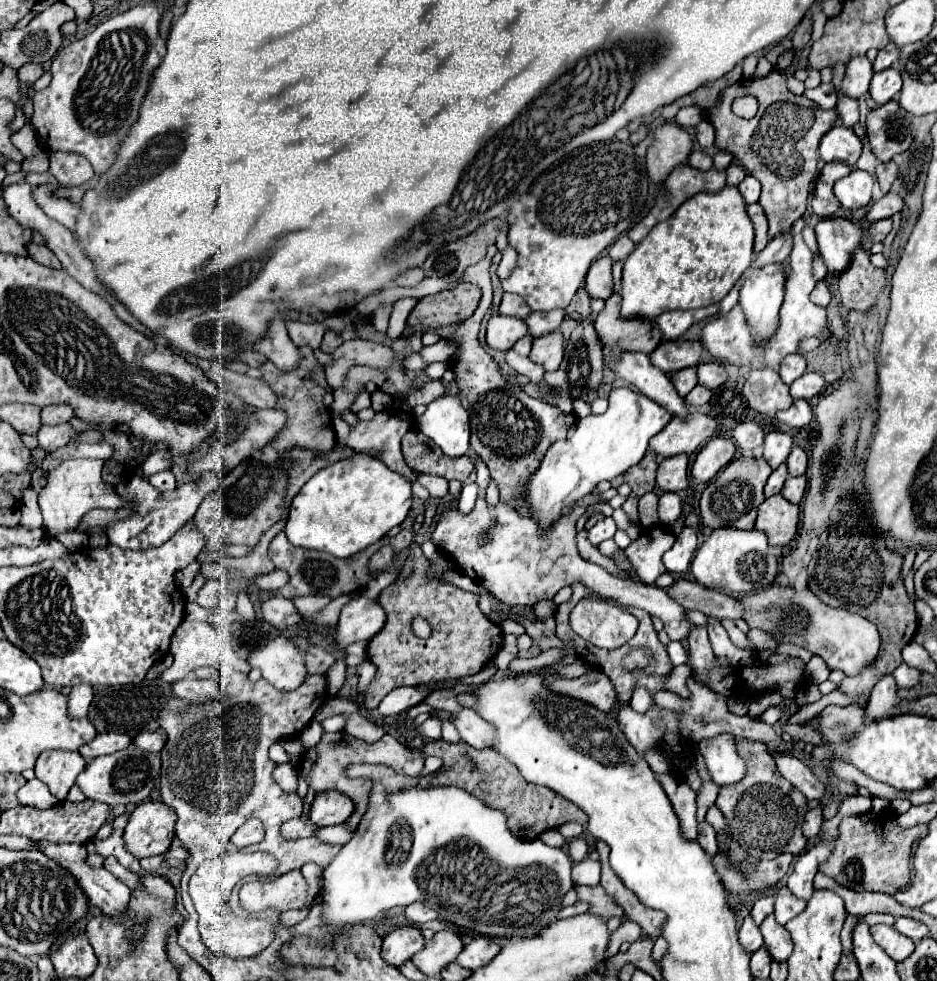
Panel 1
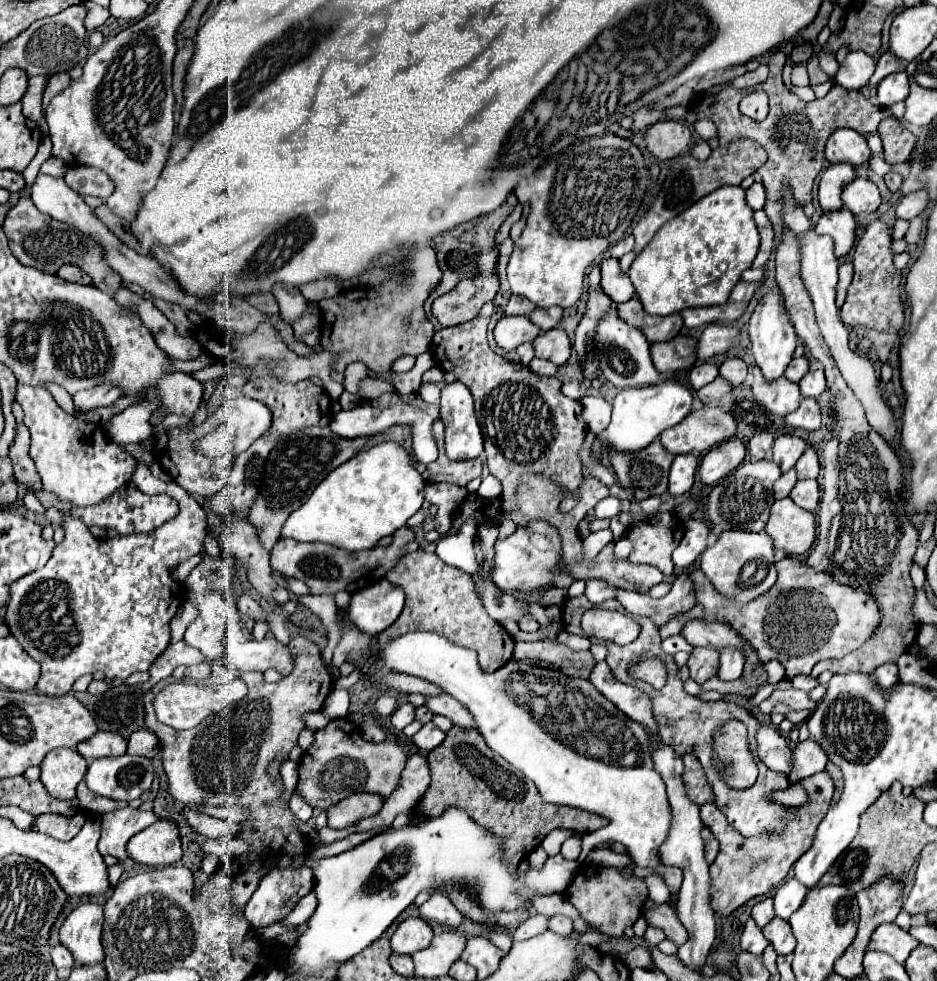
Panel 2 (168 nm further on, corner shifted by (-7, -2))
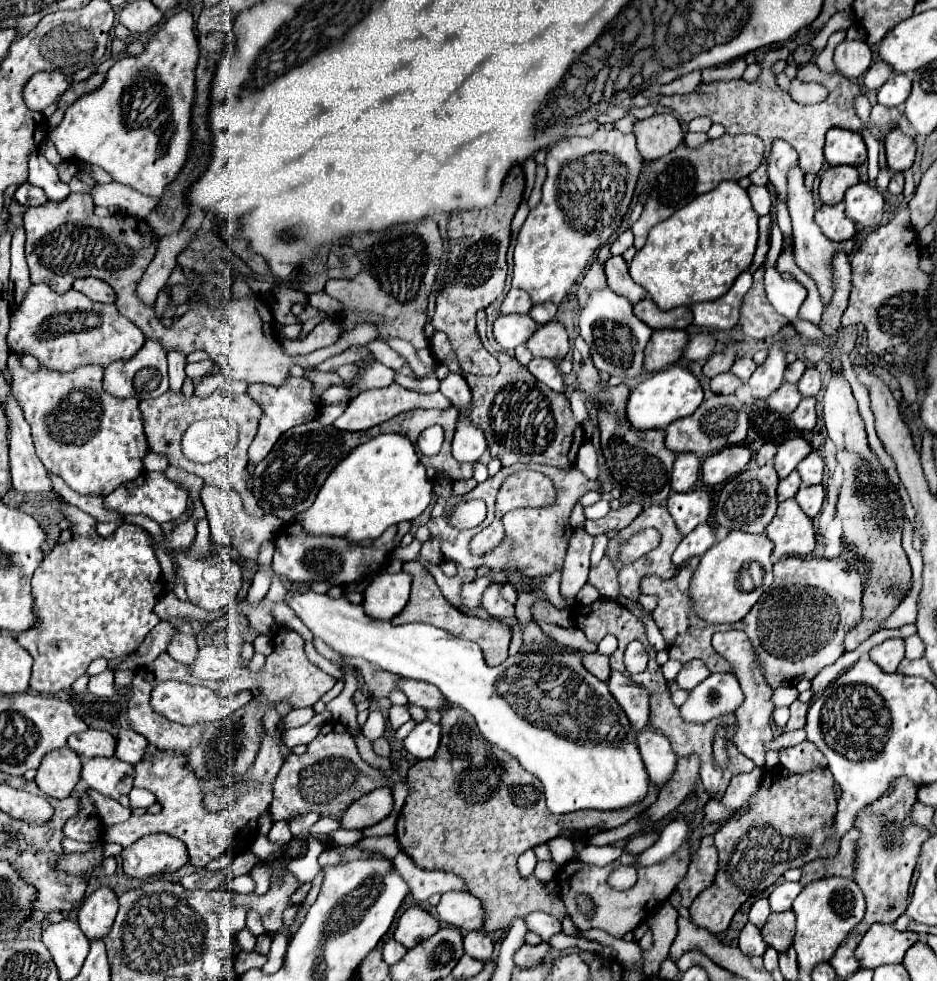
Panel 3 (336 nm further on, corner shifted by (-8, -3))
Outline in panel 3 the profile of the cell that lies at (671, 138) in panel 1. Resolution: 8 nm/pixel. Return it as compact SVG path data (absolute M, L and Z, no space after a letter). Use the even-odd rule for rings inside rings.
M669 113L653 115L635 123L633 133L637 137L637 149L647 161L671 153L683 141L683 129L679 121Z

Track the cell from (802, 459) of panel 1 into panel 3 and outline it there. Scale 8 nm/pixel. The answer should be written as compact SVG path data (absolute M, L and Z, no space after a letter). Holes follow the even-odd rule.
M813 451L797 465L797 471L805 485L817 485L823 479L823 459Z

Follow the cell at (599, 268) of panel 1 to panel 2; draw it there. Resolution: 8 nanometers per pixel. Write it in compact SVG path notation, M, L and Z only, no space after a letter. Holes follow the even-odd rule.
M616 258L602 260L602 288L616 304L626 302L634 296L634 286L632 286L628 274L624 274L620 270Z

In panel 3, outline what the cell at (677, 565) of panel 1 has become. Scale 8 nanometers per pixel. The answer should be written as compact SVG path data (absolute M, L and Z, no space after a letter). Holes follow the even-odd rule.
M697 525L689 535L683 537L679 547L673 553L673 563L679 567L691 557L701 557L713 543L715 543L715 533L709 525Z

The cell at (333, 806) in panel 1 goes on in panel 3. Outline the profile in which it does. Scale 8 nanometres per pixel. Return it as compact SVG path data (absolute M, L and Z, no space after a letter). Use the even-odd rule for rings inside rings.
M379 787L363 795L363 799L351 803L351 807L347 807L347 811L341 815L339 823L343 829L365 829L385 819L391 813L391 809L393 809L391 789Z

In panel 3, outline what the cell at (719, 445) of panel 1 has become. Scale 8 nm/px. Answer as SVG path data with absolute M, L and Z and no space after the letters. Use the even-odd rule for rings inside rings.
M743 445L725 447L723 451L713 453L703 461L701 479L705 485L723 483L729 477L741 473L745 469L745 465L749 463L749 459L751 459L751 453L747 447L743 447Z

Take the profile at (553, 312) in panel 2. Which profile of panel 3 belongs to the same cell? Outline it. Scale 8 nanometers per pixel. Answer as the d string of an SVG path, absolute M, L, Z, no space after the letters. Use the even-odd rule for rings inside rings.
M555 303L535 305L535 307L529 311L529 315L531 315L531 317L533 317L533 319L539 323L539 325L545 325L545 323L553 321L555 313L557 313L557 305L555 305Z

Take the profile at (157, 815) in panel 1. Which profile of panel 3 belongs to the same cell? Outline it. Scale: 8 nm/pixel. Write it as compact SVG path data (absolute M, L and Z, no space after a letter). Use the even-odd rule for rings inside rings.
M165 833L145 835L133 845L125 847L121 851L123 859L123 871L129 877L149 877L149 875L163 875L163 873L175 873L181 869L187 861L187 847Z

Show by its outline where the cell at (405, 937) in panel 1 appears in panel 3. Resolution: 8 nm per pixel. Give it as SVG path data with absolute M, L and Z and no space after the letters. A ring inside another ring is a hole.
M411 907L399 917L393 937L403 947L413 949L417 943L429 939L437 931L439 931L439 921L435 917L431 917L427 911L419 907Z

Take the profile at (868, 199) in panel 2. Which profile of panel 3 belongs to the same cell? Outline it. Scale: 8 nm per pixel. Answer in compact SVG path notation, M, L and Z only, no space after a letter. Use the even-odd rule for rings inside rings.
M857 183L845 193L847 217L863 227L875 227L883 215L883 195L869 183Z

